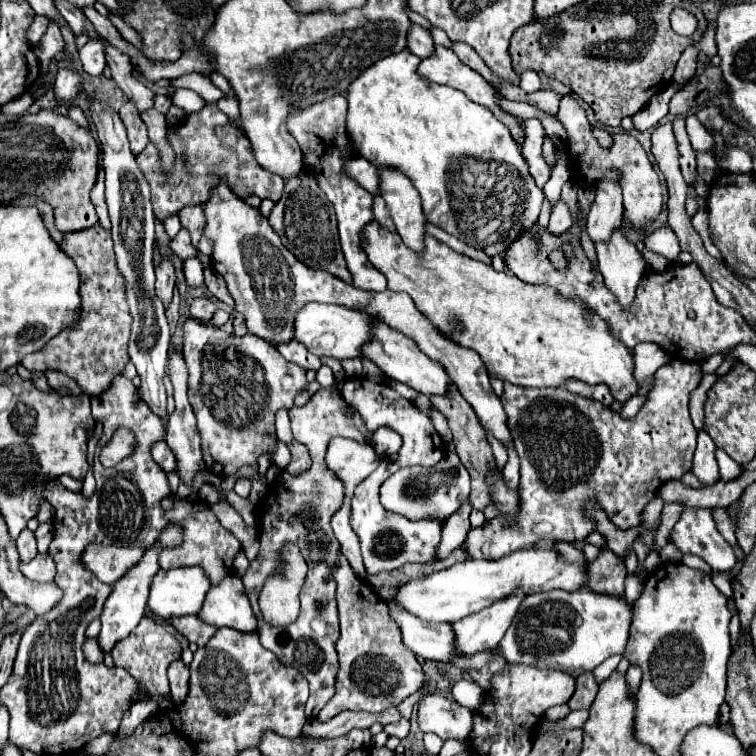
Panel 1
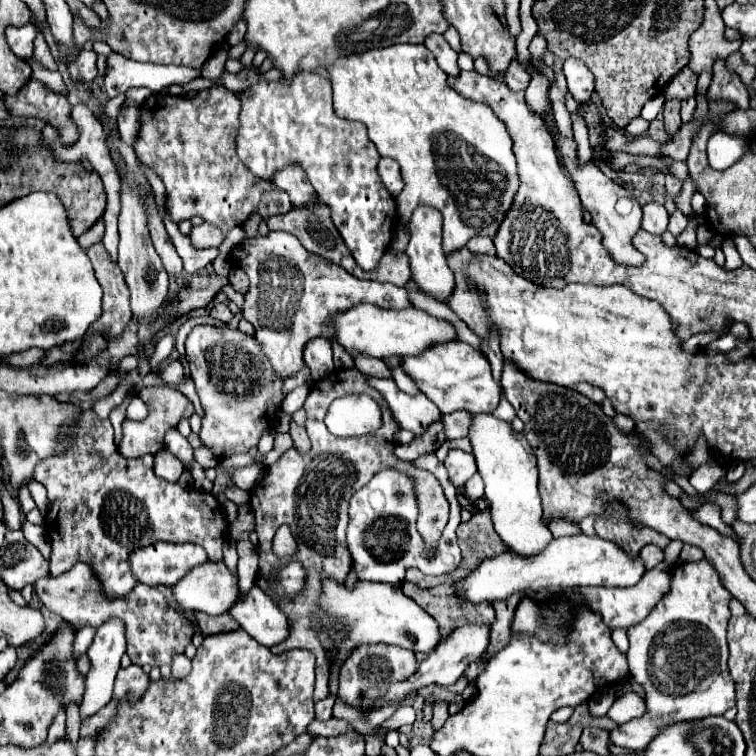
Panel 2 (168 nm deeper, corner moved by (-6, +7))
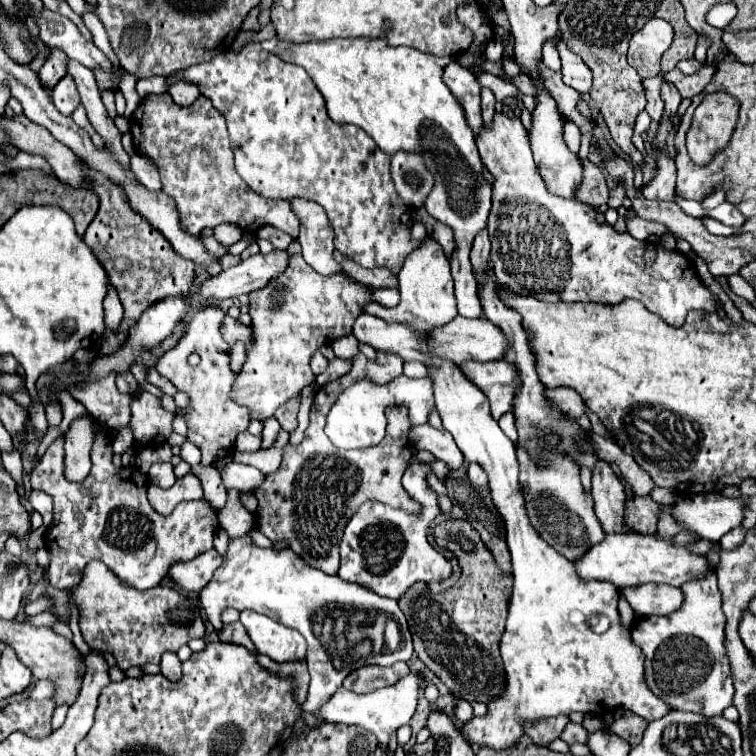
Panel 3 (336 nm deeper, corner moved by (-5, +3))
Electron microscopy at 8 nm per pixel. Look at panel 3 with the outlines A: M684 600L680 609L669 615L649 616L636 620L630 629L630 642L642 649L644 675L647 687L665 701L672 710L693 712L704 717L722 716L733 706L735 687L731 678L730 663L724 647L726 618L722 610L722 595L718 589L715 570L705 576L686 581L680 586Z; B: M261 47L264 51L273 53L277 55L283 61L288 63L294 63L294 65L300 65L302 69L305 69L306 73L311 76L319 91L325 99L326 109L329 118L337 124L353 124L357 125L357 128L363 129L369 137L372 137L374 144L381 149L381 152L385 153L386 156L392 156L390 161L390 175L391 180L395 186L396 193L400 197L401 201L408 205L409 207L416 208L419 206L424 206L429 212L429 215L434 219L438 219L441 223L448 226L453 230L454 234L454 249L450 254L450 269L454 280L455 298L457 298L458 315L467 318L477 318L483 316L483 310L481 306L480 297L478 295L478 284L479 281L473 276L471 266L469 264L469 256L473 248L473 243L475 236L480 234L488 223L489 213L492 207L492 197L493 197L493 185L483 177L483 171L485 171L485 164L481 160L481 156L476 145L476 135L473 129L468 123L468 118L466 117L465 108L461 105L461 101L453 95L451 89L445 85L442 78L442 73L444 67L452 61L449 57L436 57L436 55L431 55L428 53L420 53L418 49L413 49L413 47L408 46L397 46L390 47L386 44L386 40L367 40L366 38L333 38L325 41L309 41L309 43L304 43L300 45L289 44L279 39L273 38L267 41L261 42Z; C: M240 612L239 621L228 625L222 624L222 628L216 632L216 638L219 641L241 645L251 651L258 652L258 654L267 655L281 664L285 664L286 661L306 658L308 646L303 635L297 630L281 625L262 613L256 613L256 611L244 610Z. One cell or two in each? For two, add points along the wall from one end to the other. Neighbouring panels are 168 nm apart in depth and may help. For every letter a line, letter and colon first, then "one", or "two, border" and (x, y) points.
A: one
B: two, border (392, 156), (404, 151), (416, 153), (421, 158), (433, 180), (424, 205)
C: two, border (240, 620), (248, 635), (256, 650)

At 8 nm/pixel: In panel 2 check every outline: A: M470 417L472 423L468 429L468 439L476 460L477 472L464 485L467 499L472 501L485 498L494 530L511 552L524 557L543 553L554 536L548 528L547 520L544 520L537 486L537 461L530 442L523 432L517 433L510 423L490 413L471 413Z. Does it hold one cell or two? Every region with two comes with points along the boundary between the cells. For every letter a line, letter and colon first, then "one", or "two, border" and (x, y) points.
A: two, border (477, 471), (484, 486), (485, 497)

